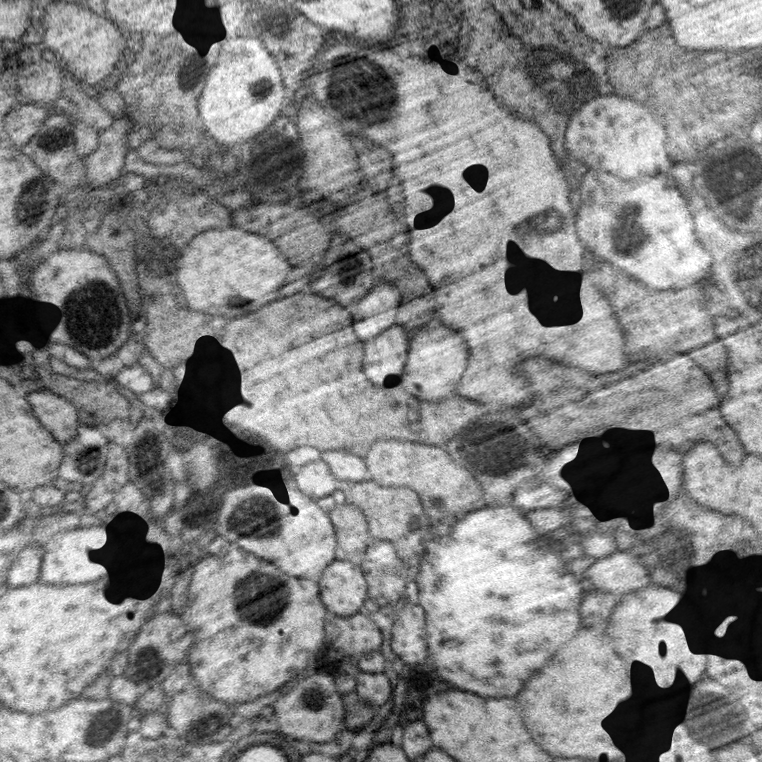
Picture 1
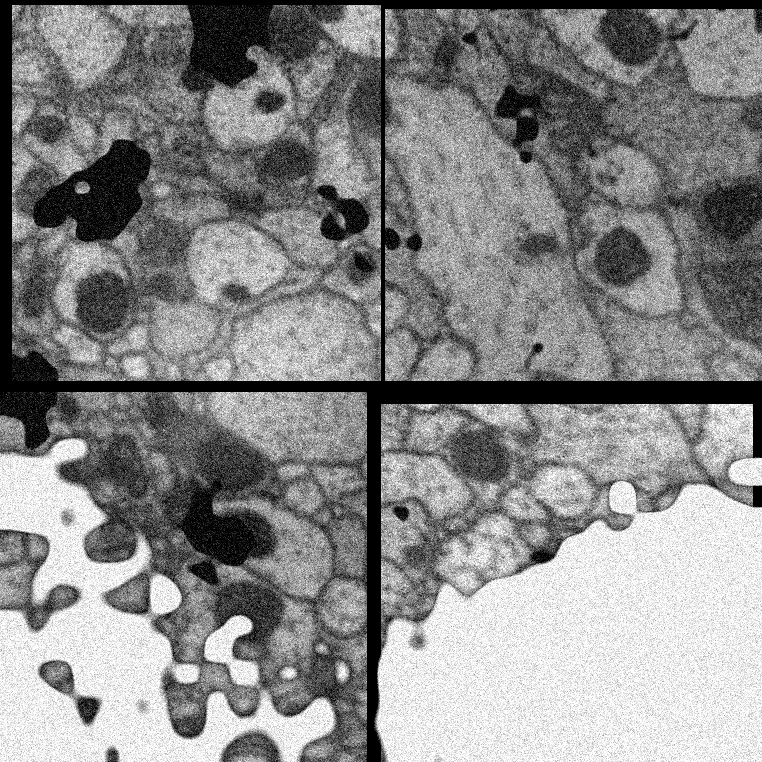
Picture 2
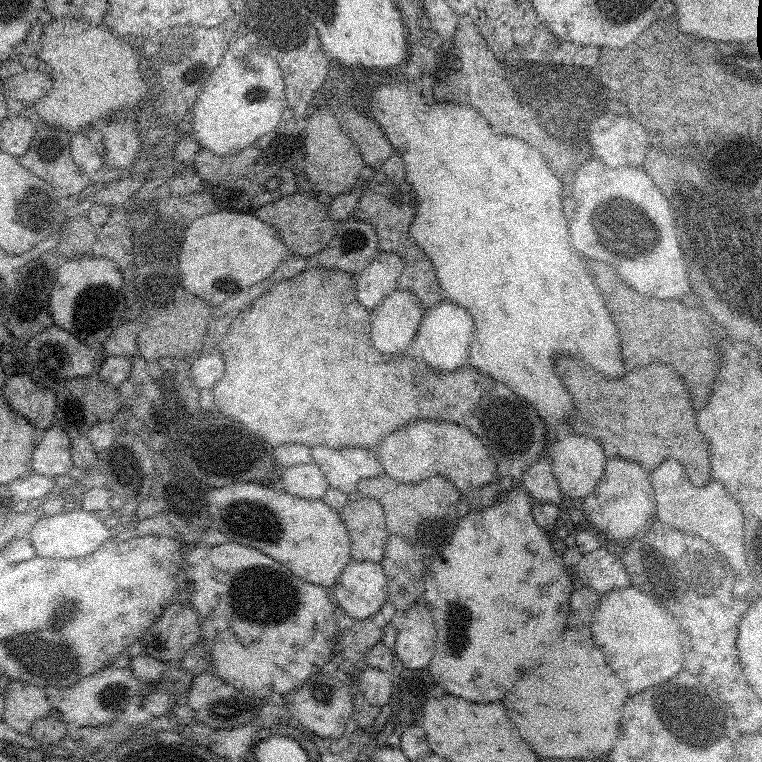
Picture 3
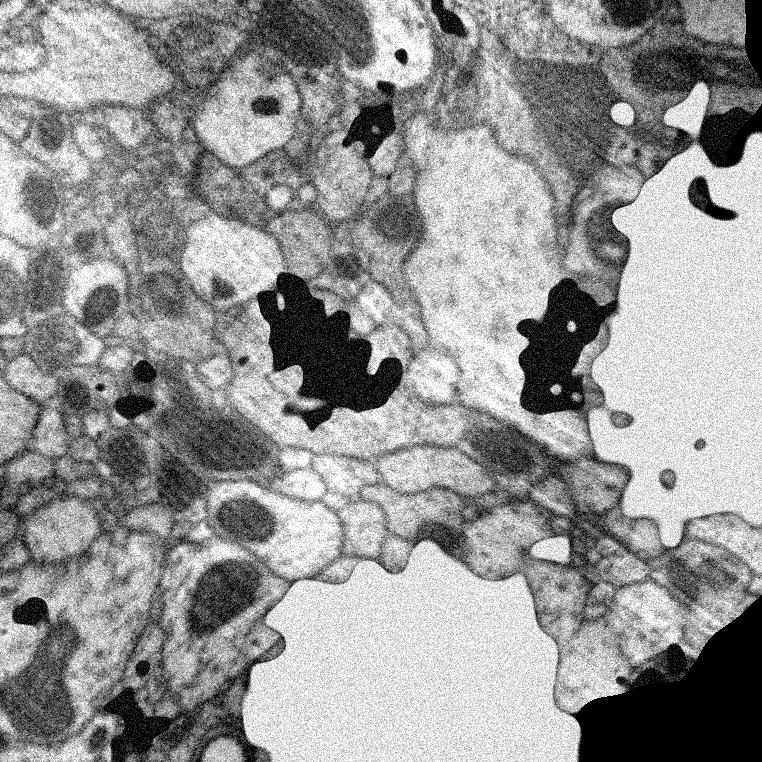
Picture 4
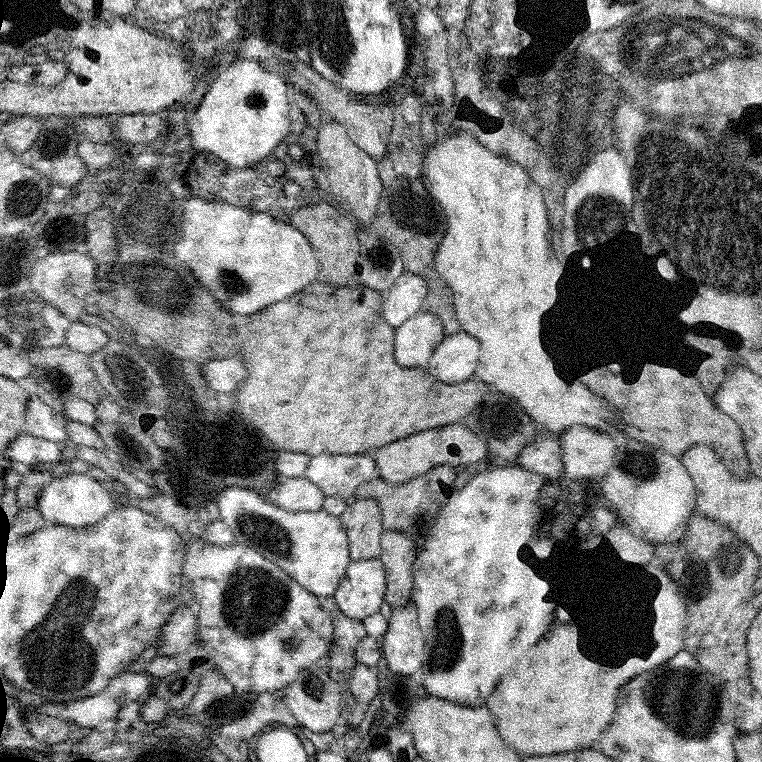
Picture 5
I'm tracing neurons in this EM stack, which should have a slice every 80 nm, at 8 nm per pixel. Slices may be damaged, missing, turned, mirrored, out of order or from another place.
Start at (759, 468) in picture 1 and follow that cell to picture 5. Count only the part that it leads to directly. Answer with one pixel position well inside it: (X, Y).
(751, 507)

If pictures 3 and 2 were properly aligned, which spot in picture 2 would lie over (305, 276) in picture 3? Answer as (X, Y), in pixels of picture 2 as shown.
(312, 294)

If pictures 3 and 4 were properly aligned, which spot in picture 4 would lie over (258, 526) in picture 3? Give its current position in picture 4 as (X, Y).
(247, 521)

